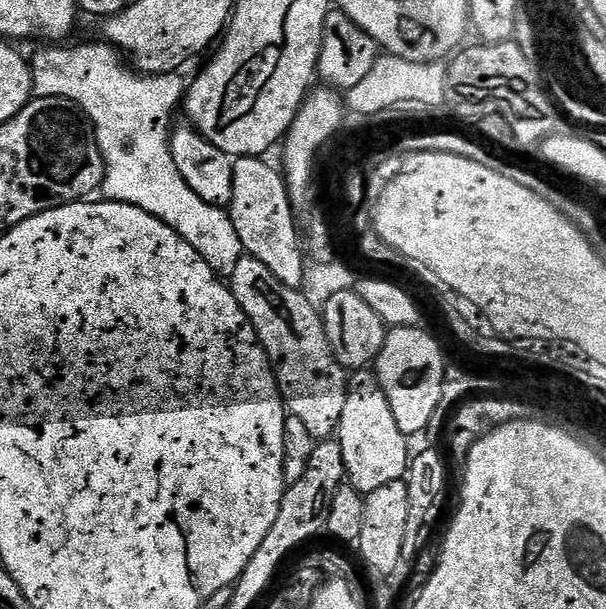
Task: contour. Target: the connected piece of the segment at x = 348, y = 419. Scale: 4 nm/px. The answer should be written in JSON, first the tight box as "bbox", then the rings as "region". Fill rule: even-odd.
{"bbox":[336,375,408,495],"region":[[[354,375],[349,378],[349,392],[346,395],[344,411],[340,415],[340,423],[336,430],[336,440],[343,449],[345,476],[349,484],[353,485],[359,493],[365,495],[393,486],[401,482],[406,476],[408,468],[408,453],[406,457],[406,445],[408,438],[396,427],[396,419],[392,415],[392,407],[388,407],[388,399],[378,390],[378,378],[374,375]]]}

